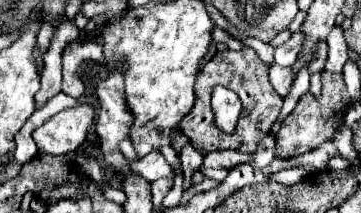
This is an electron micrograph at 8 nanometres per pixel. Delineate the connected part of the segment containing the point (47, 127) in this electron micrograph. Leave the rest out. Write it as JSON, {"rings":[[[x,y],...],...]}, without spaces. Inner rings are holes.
{"rings":[[[79,104],[77,108],[63,110],[49,118],[43,126],[33,132],[33,140],[41,154],[65,156],[77,150],[93,124],[95,110],[89,104]]]}

